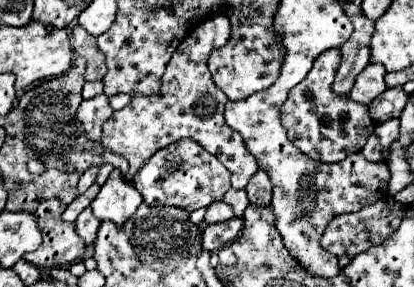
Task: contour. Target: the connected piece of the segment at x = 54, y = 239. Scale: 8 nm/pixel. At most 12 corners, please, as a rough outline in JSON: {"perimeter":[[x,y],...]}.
{"perimeter":[[40,202],[34,212],[44,242],[24,260],[38,268],[70,266],[86,252],[66,204]]}

